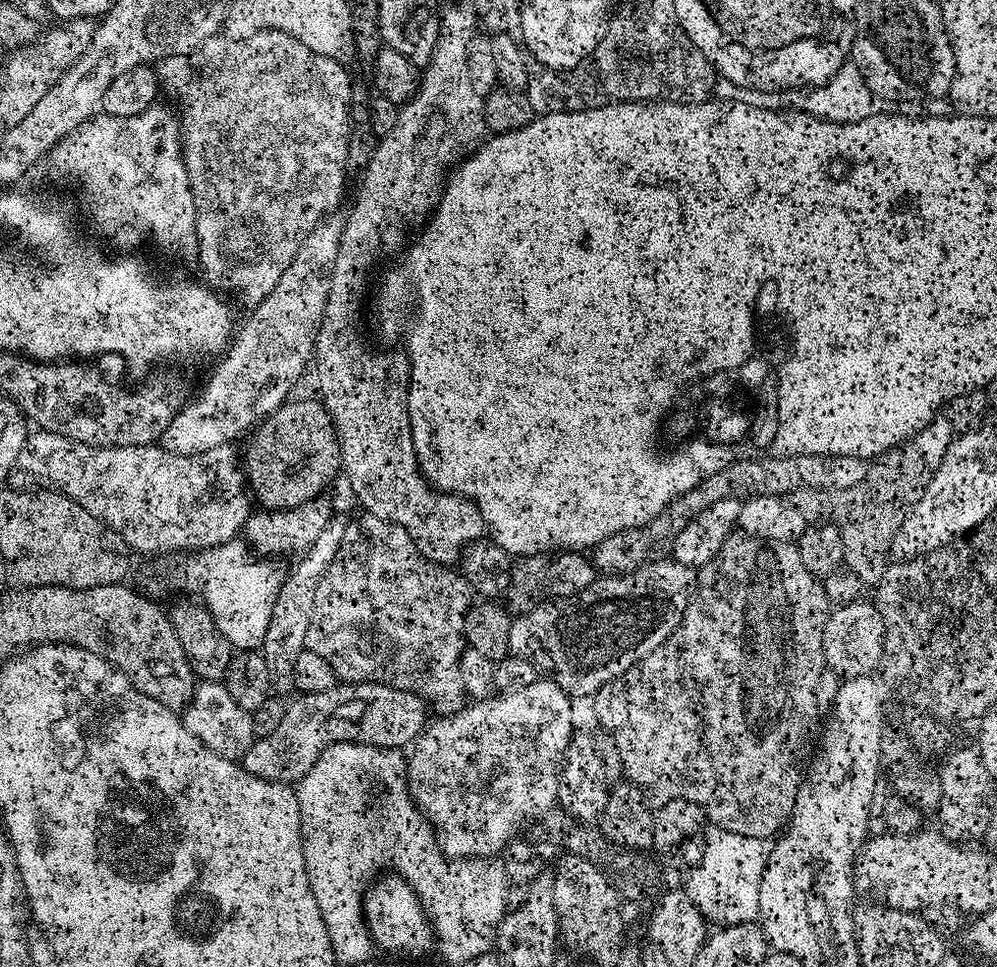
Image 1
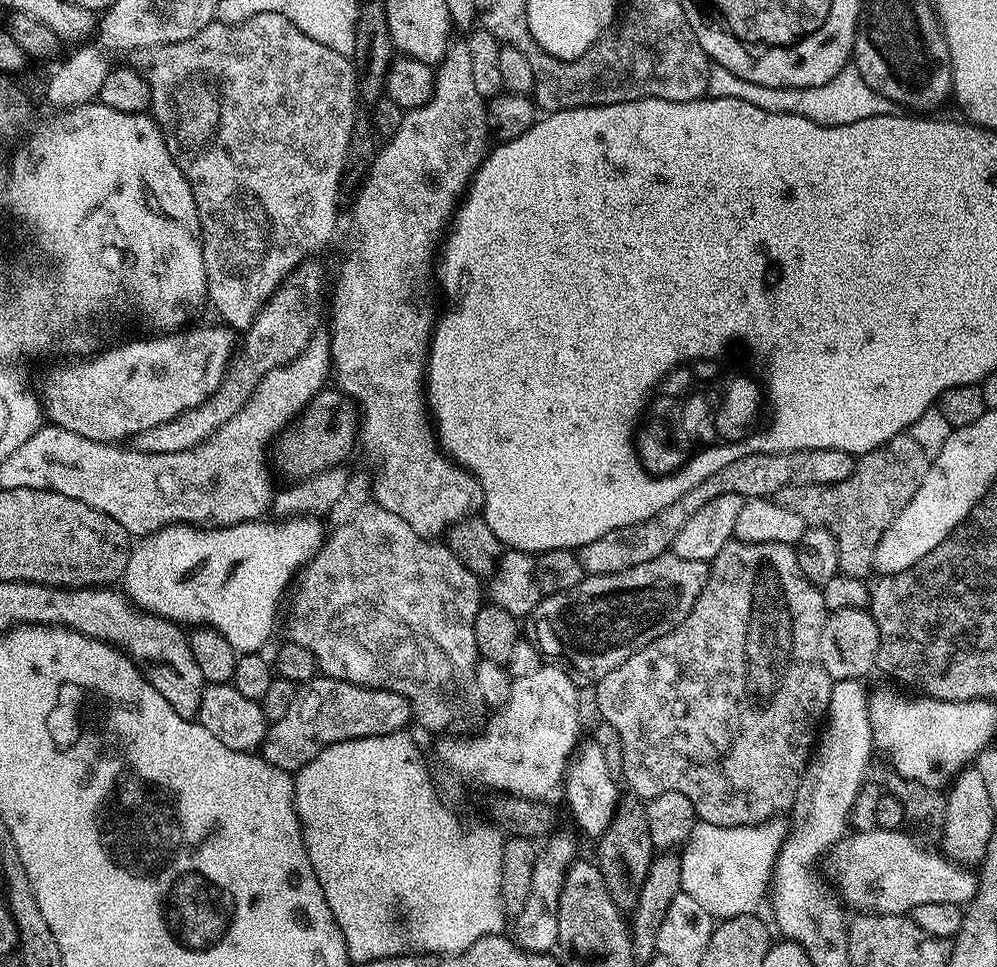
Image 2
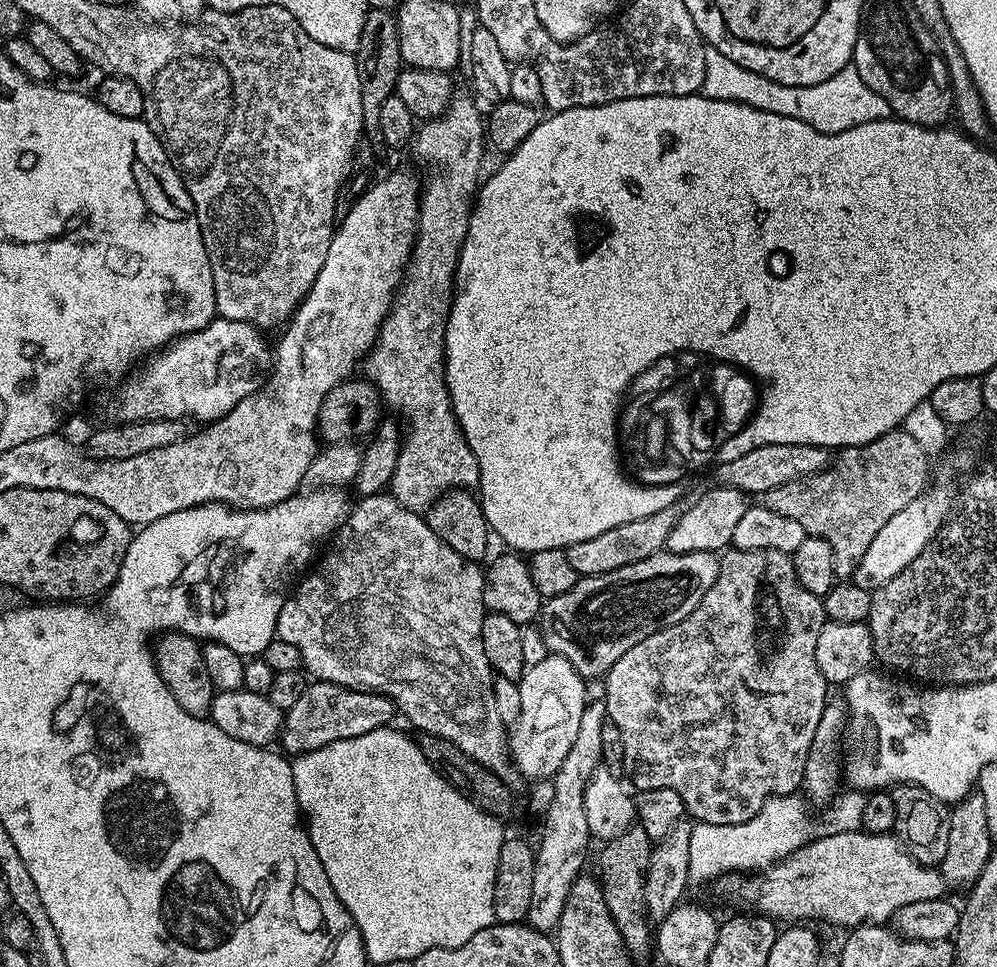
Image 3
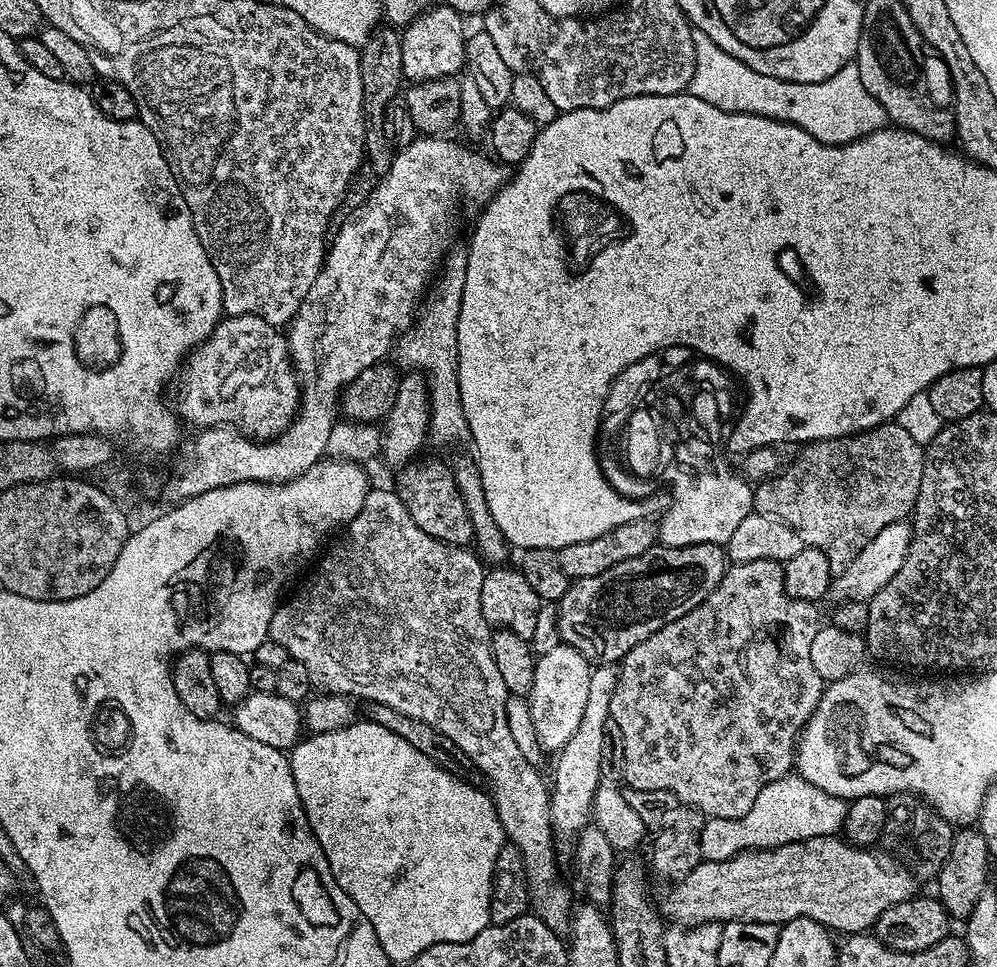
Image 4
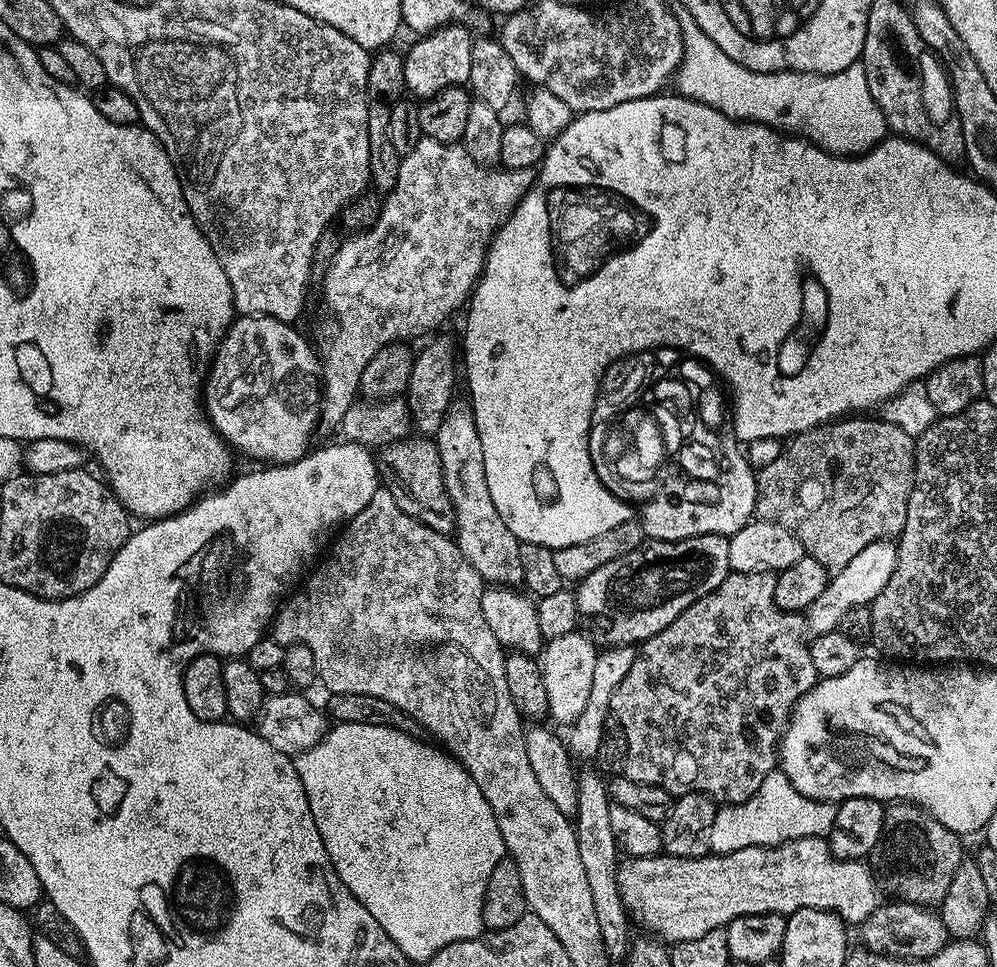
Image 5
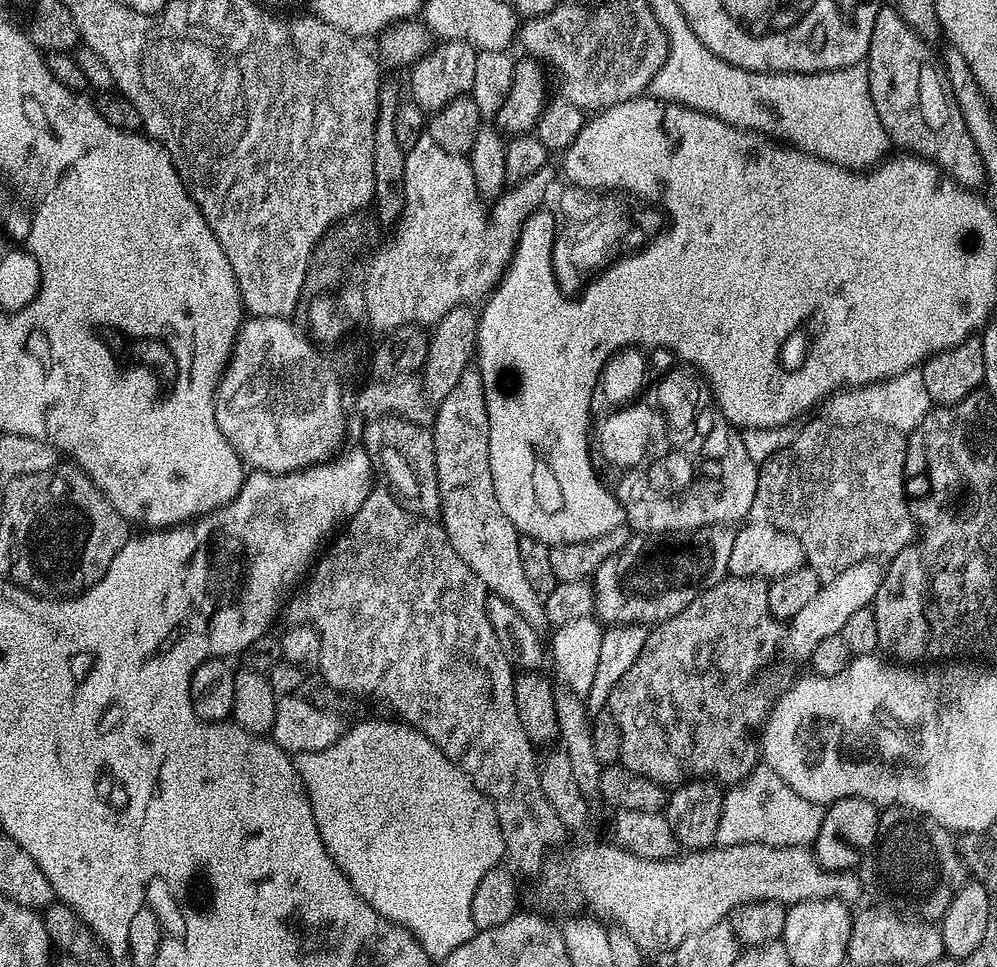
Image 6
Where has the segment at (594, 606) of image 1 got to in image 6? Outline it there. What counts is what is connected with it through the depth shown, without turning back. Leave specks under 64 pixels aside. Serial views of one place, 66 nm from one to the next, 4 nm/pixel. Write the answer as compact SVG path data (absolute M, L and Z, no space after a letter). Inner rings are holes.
M727 524L702 526L688 532L662 532L656 535L633 535L618 554L606 558L594 577L596 598L595 615L605 625L642 624L655 626L662 620L669 620L678 610L686 610L698 594L710 590L718 581L729 575L730 550L734 550L735 531Z

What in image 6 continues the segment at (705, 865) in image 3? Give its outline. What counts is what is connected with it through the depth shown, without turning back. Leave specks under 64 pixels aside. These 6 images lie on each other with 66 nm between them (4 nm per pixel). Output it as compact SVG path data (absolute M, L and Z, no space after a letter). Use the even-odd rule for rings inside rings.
M758 766L747 779L741 781L738 785L733 785L725 793L723 814L719 818L716 841L721 847L756 843L774 845L777 848L807 847L815 843L823 817L824 811L821 805L803 798L767 766Z

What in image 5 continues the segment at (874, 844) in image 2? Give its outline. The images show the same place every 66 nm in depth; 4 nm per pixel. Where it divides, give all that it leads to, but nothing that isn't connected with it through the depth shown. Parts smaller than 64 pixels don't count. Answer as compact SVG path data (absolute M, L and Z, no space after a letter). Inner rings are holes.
M806 836L768 847L758 843L733 853L698 858L678 858L667 854L638 856L625 859L619 865L618 873L620 897L631 919L644 927L641 929L672 946L684 940L702 938L702 934L710 934L710 930L727 929L729 922L739 916L778 914L787 918L803 908L832 912L845 925L859 926L882 903L882 888L873 869L864 860L845 860L837 856L823 836Z

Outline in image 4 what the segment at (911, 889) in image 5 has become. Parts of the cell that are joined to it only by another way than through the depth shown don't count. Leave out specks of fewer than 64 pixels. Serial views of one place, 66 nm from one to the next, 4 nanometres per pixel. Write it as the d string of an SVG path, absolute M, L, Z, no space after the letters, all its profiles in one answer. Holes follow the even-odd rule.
M898 792L887 797L888 817L884 823L882 845L888 852L897 856L913 876L923 878L935 877L940 867L950 854L950 846L954 835L953 825L941 818L935 808L929 808L926 801L912 792Z

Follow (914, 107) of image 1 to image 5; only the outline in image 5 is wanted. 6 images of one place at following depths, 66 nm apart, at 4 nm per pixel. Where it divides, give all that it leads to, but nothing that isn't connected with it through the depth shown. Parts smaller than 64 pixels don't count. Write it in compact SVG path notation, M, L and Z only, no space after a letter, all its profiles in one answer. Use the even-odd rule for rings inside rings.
M676 2L671 5L674 18L678 18L678 26L682 30L684 43L684 61L674 77L675 91L688 100L702 102L732 120L749 124L765 124L767 128L775 128L781 134L791 134L817 144L822 150L831 152L833 156L858 156L869 152L889 135L890 129L878 102L870 94L870 86L866 83L866 70L863 63L857 62L846 66L838 74L815 76L813 72L755 72L730 58L726 50L722 50L694 22L690 10Z

